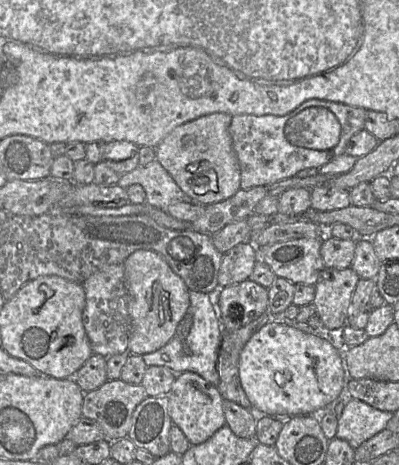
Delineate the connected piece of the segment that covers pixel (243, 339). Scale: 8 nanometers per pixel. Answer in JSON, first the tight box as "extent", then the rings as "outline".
{"extent":[216,311,317,410],"outline":[[[269,311],[244,327],[231,332],[224,332],[216,363],[219,375],[217,389],[223,399],[233,401],[247,410],[253,407],[240,383],[238,372],[240,353],[253,333],[265,324],[273,322],[317,336],[317,331],[310,329],[310,325],[305,322],[290,320],[284,315],[284,312],[271,313]]]}

